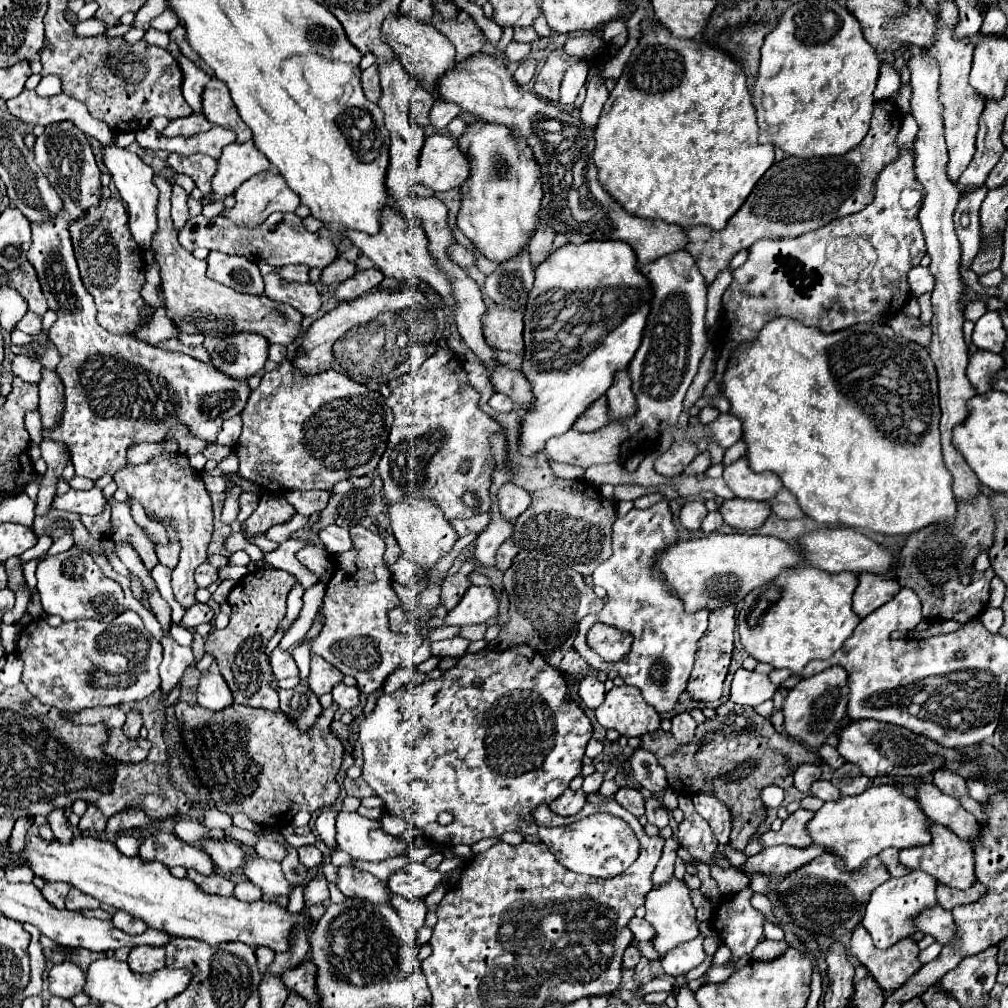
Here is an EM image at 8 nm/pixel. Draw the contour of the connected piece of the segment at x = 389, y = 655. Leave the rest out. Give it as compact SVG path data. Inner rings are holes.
M356 525L350 529L352 549L334 555L334 575L328 581L326 595L322 601L322 629L316 637L304 639L300 645L310 645L312 655L324 657L340 673L350 675L358 681L362 693L374 693L382 687L386 677L400 665L396 653L396 637L388 629L386 613L400 605L392 589L392 573L384 561L386 545L382 537L370 533L370 529Z

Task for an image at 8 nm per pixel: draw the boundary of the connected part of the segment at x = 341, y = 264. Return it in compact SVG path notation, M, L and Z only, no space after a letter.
M338 257L330 263L330 267L324 267L322 269L322 275L320 275L320 283L322 285L332 285L332 283L342 283L344 279L352 277L356 271L354 263Z

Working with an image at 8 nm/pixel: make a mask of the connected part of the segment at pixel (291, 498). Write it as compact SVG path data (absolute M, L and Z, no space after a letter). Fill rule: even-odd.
M314 489L314 491L286 491L284 497L288 499L288 503L294 505L296 513L310 517L314 513L320 513L328 505L330 493L320 491L320 489Z

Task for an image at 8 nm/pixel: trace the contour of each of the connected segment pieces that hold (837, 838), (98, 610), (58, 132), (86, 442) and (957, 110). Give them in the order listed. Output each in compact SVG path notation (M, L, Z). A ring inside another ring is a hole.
M880 785L868 787L860 795L826 801L806 825L806 831L812 837L814 845L822 845L826 853L834 853L850 871L858 869L866 859L876 857L882 849L906 849L930 843L926 823L928 819L912 797L906 797L898 787Z
M72 547L64 553L54 557L44 557L36 569L38 579L38 595L42 607L48 615L60 615L64 621L78 621L78 619L96 619L110 623L114 617L126 611L124 607L124 591L120 583L108 579L102 569L94 563L94 559L78 549Z
M60 121L58 125L44 127L44 133L36 139L34 157L42 173L46 173L48 181L62 197L64 211L70 215L70 221L80 219L92 205L98 205L102 197L100 169L96 165L88 137L76 125L70 125L70 121Z
M58 215L42 225L32 223L32 247L28 251L28 261L34 265L42 293L48 301L48 307L58 315L56 323L50 327L50 341L58 347L62 361L56 367L64 383L64 417L52 429L42 429L42 437L62 443L72 457L76 475L88 477L96 481L102 475L114 475L118 469L128 465L126 453L132 445L144 441L162 441L166 439L166 429L174 429L174 425L186 425L194 437L204 441L216 441L220 427L226 419L238 415L248 401L248 383L236 381L214 369L210 363L196 361L184 353L164 351L134 333L114 335L102 329L96 321L94 301L86 293L78 277L78 267L70 243L68 221Z
M940 23L936 29L936 45L926 51L940 65L940 103L944 105L944 135L946 135L946 145L948 145L948 155L950 155L946 173L950 175L952 183L958 181L960 173L968 167L968 163L974 157L979 119L984 111L984 99L978 97L978 93L968 83L972 51L974 51L974 47L970 45L968 39L954 41L952 29L942 27Z

